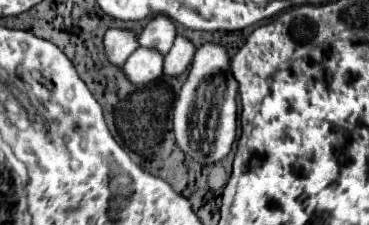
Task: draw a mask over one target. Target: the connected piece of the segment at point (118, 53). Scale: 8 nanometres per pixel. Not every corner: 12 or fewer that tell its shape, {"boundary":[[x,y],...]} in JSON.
{"boundary":[[110,28],[108,62],[122,66],[140,44],[136,32]]}

